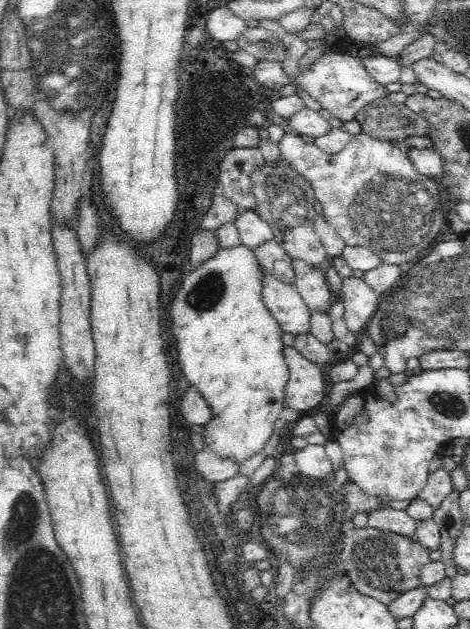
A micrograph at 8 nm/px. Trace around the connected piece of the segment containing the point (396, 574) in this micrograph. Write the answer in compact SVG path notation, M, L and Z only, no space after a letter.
M353 526L342 536L340 566L357 591L389 606L398 596L420 585L420 572L430 561L430 552L429 548L425 548L417 539L409 536L368 526L363 528Z

